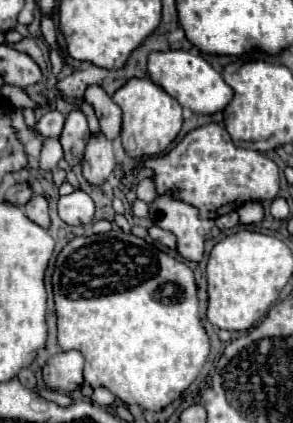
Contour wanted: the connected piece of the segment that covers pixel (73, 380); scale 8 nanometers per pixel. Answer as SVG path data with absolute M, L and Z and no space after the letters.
M79 351L57 353L43 367L43 381L53 391L71 393L83 385L83 355Z

